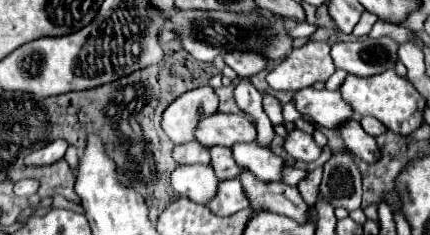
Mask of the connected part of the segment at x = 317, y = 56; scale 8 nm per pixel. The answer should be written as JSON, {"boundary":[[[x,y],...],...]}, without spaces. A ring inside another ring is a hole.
{"boundary":[[[309,41],[297,47],[266,76],[269,87],[275,91],[311,87],[317,81],[327,81],[335,73],[335,65],[329,55],[329,43]]]}

